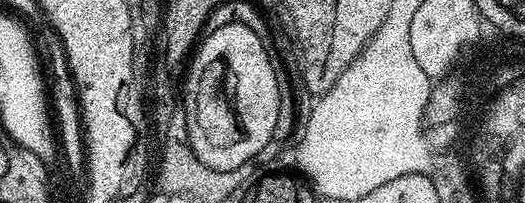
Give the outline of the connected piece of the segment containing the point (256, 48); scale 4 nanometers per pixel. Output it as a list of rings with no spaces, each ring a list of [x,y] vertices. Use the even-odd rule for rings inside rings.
[[[247,25],[242,29],[223,27],[220,35],[210,37],[197,46],[189,62],[190,74],[186,77],[184,100],[188,139],[196,159],[219,173],[230,172],[241,165],[249,166],[264,145],[274,140],[276,115],[280,115],[280,87],[276,83],[275,62],[268,55],[266,46],[267,42],[258,38]]]

